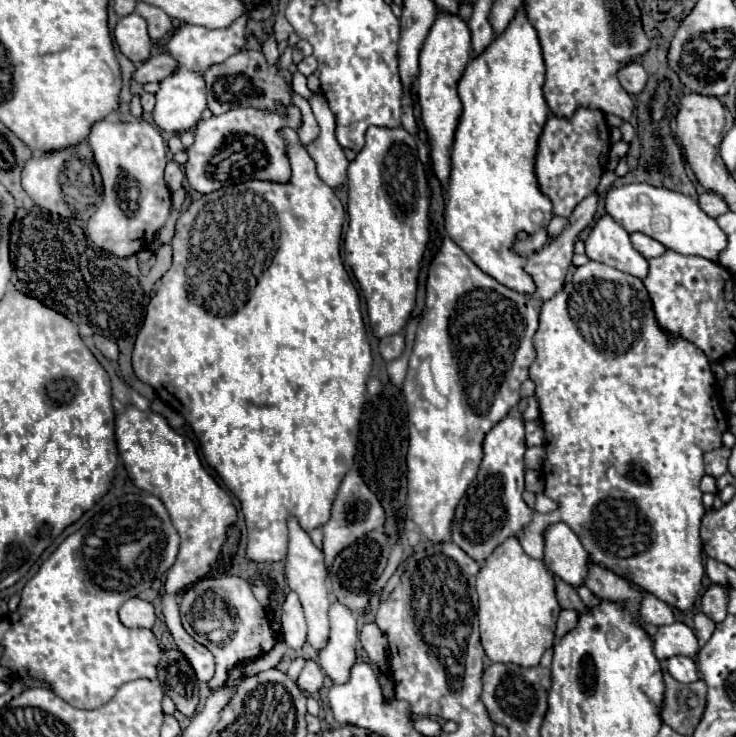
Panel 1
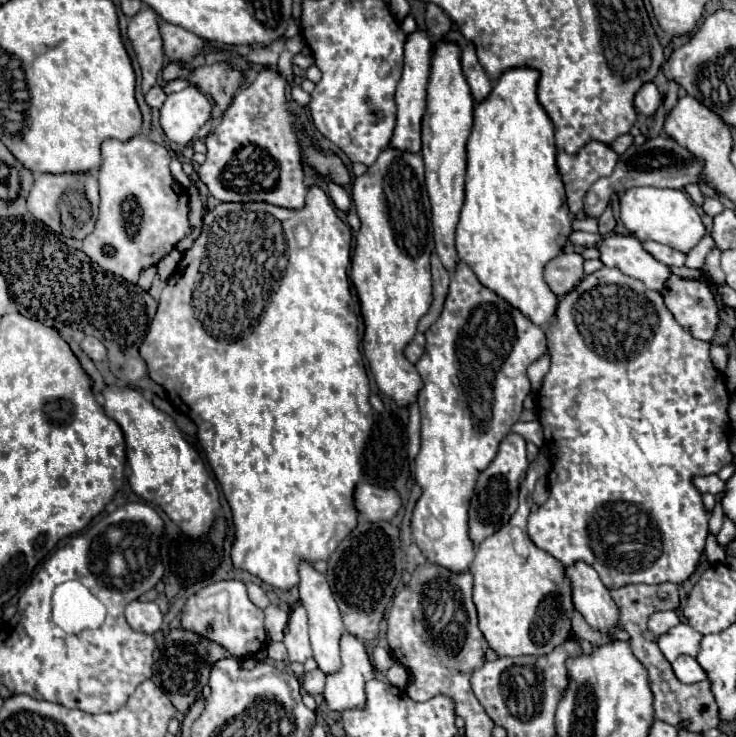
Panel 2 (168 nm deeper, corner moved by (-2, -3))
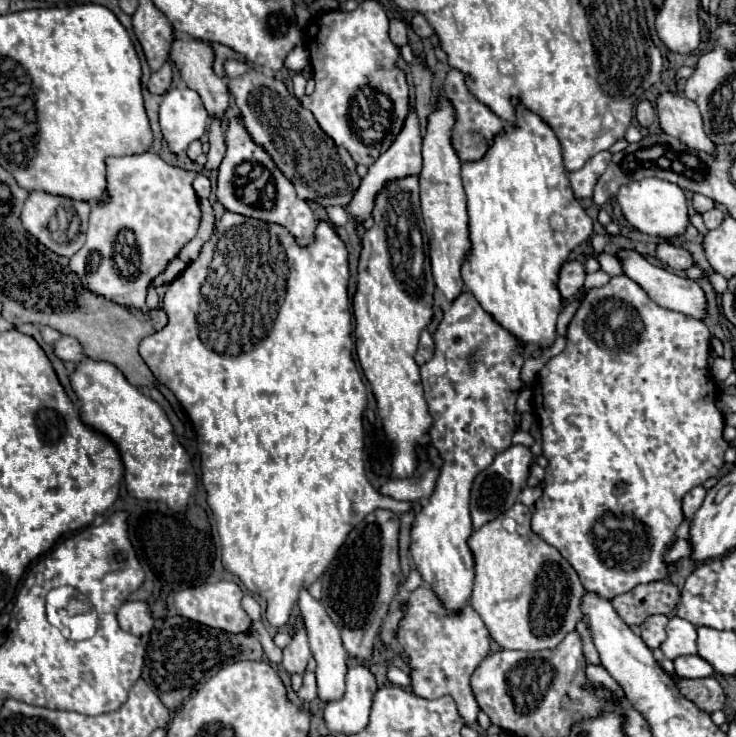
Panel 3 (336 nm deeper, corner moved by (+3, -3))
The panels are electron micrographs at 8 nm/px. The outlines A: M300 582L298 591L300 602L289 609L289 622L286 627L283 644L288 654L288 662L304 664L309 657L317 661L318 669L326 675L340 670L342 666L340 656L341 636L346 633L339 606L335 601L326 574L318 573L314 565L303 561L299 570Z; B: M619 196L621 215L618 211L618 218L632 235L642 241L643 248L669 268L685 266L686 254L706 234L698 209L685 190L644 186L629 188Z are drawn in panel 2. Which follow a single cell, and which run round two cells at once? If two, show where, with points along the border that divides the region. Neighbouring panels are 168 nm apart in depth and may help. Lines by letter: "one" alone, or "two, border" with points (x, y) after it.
A: two, border (300, 601), (307, 616), (307, 631), (312, 655)
B: two, border (642, 242), (649, 239), (656, 240), (686, 253)

